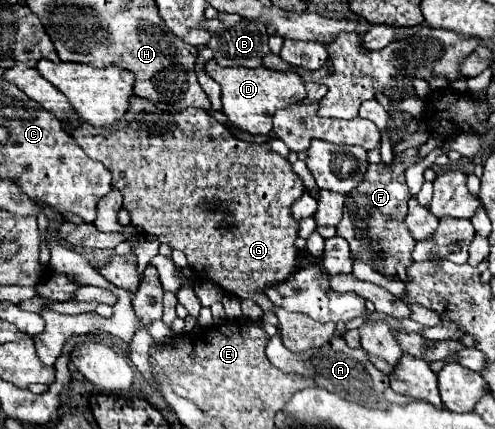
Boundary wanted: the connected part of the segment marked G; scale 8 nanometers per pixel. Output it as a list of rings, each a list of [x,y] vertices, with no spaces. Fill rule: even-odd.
[[[137,95],[131,97],[127,113],[121,117],[121,121],[119,121],[115,127],[93,127],[91,123],[85,123],[83,119],[75,119],[75,127],[71,127],[71,137],[75,139],[75,143],[77,143],[79,147],[85,149],[85,153],[87,153],[89,157],[93,157],[93,159],[105,163],[105,167],[113,173],[113,183],[111,183],[111,185],[113,185],[113,189],[119,189],[119,191],[121,191],[121,195],[123,195],[123,207],[125,207],[125,209],[129,211],[129,215],[131,215],[131,225],[135,225],[137,229],[141,229],[145,235],[155,235],[161,243],[169,245],[171,249],[183,251],[183,253],[187,255],[187,261],[189,261],[189,267],[191,267],[195,279],[205,279],[205,277],[207,277],[211,283],[219,285],[225,293],[235,295],[235,297],[239,297],[239,299],[253,299],[263,311],[275,313],[275,315],[279,317],[279,327],[281,327],[283,345],[285,345],[289,351],[293,351],[293,353],[303,353],[303,351],[321,347],[323,343],[327,343],[327,341],[335,335],[335,323],[317,323],[317,321],[313,321],[313,319],[311,319],[309,315],[305,315],[305,313],[285,311],[285,309],[281,309],[281,307],[275,307],[275,305],[269,301],[269,297],[265,295],[265,289],[267,289],[267,287],[271,287],[271,285],[275,285],[275,283],[283,283],[287,277],[291,277],[291,275],[297,273],[297,269],[299,269],[299,267],[297,267],[297,259],[299,259],[297,255],[299,255],[299,251],[297,251],[297,247],[295,247],[295,239],[299,237],[299,235],[297,235],[297,233],[299,233],[299,221],[293,217],[291,205],[305,193],[305,185],[303,185],[301,177],[293,171],[291,163],[289,163],[283,155],[271,151],[271,147],[267,147],[267,145],[263,145],[263,143],[257,145],[257,143],[245,143],[245,141],[235,139],[235,137],[227,131],[227,127],[223,127],[221,123],[217,123],[217,121],[215,121],[211,115],[207,115],[203,109],[193,109],[193,107],[189,107],[189,109],[175,109],[175,107],[171,107],[171,105],[161,105],[161,103],[153,103],[153,101],[149,101],[149,99],[141,99],[141,97],[137,97]],[[131,107],[153,107],[153,111],[133,111]]]

